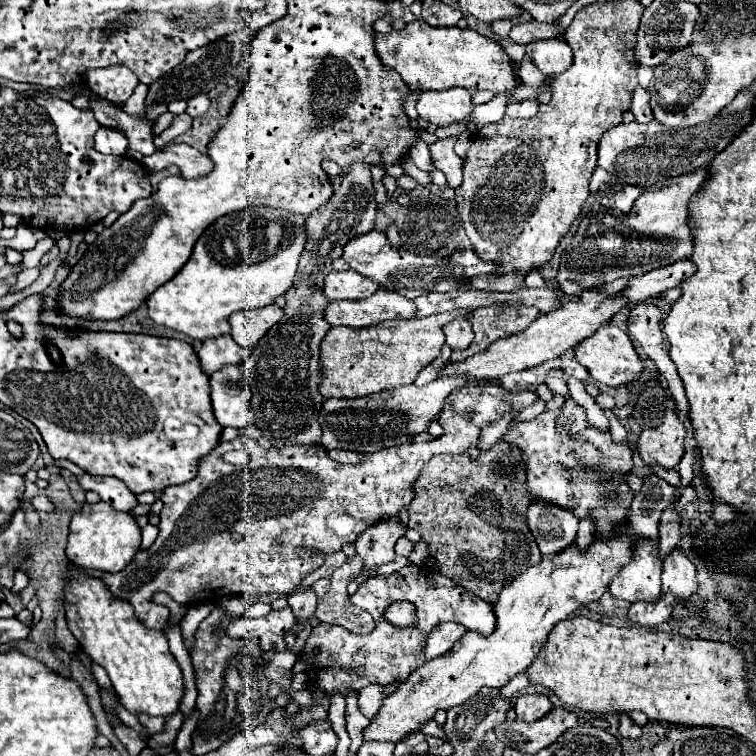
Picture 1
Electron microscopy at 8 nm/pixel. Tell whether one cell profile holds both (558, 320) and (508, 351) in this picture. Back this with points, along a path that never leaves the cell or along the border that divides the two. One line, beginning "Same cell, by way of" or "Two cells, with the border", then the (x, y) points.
Same cell, by way of (510, 353)

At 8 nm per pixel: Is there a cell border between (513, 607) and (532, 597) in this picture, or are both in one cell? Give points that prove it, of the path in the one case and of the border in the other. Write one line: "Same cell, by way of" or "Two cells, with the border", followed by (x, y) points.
Same cell, by way of (521, 600)

